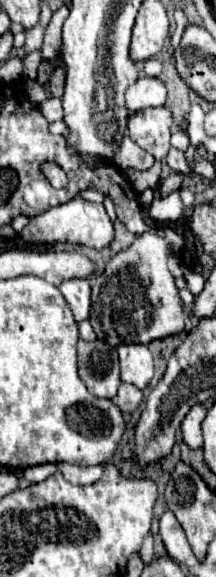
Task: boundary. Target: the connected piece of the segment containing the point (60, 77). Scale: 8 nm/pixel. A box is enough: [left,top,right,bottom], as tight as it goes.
[49,67,65,97]

